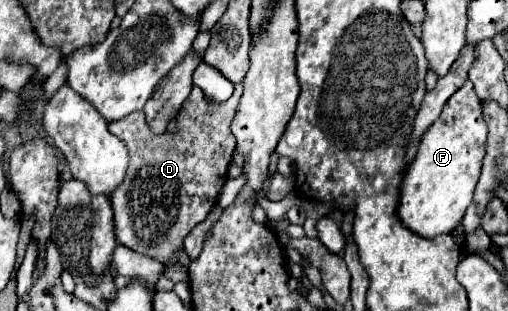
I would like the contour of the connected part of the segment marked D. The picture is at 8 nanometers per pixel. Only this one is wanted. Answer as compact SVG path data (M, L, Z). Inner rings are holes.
M236 85L228 101L210 105L204 101L202 93L190 93L178 113L176 135L152 133L142 111L108 125L110 133L126 143L130 155L126 177L110 195L116 221L116 241L120 245L126 245L140 255L148 255L166 267L178 263L174 253L184 251L184 237L208 217L228 179L228 165L236 149L230 123L240 95L242 85Z

